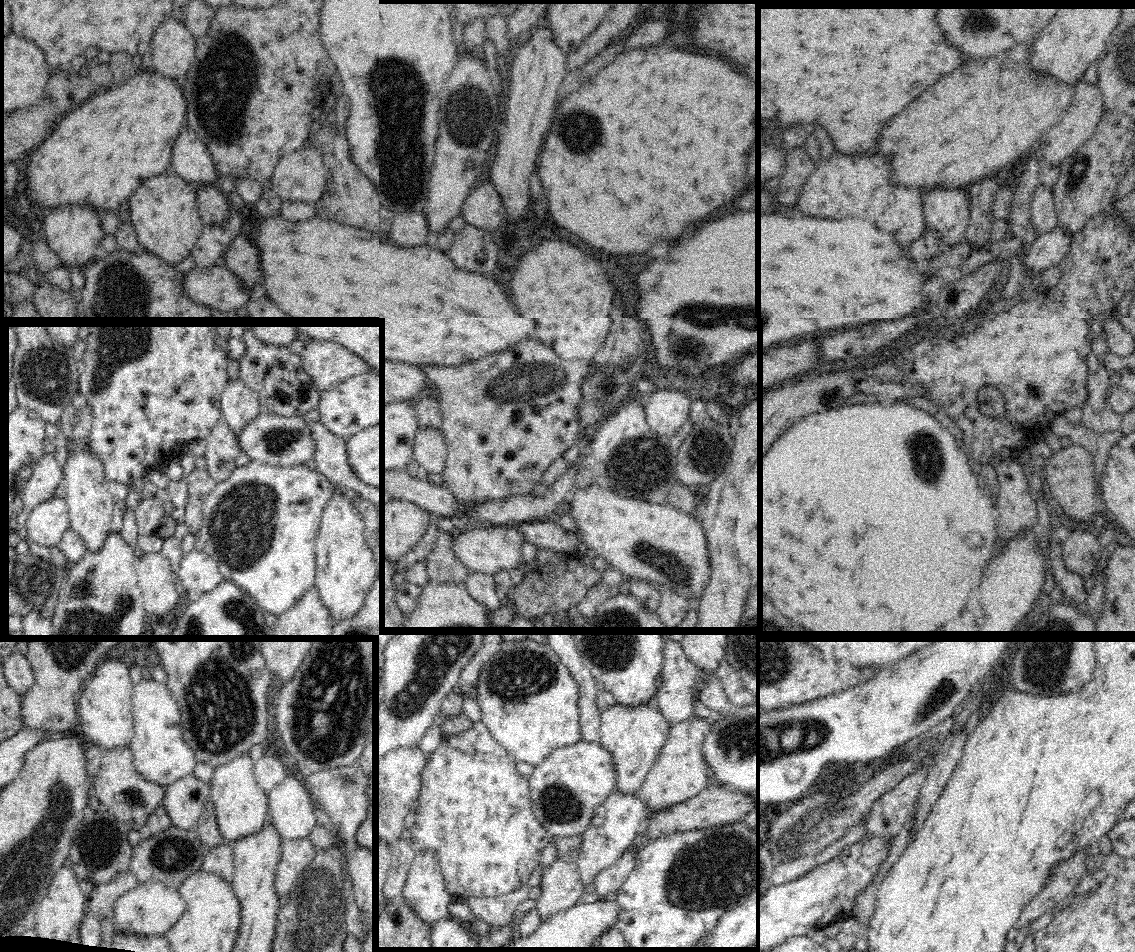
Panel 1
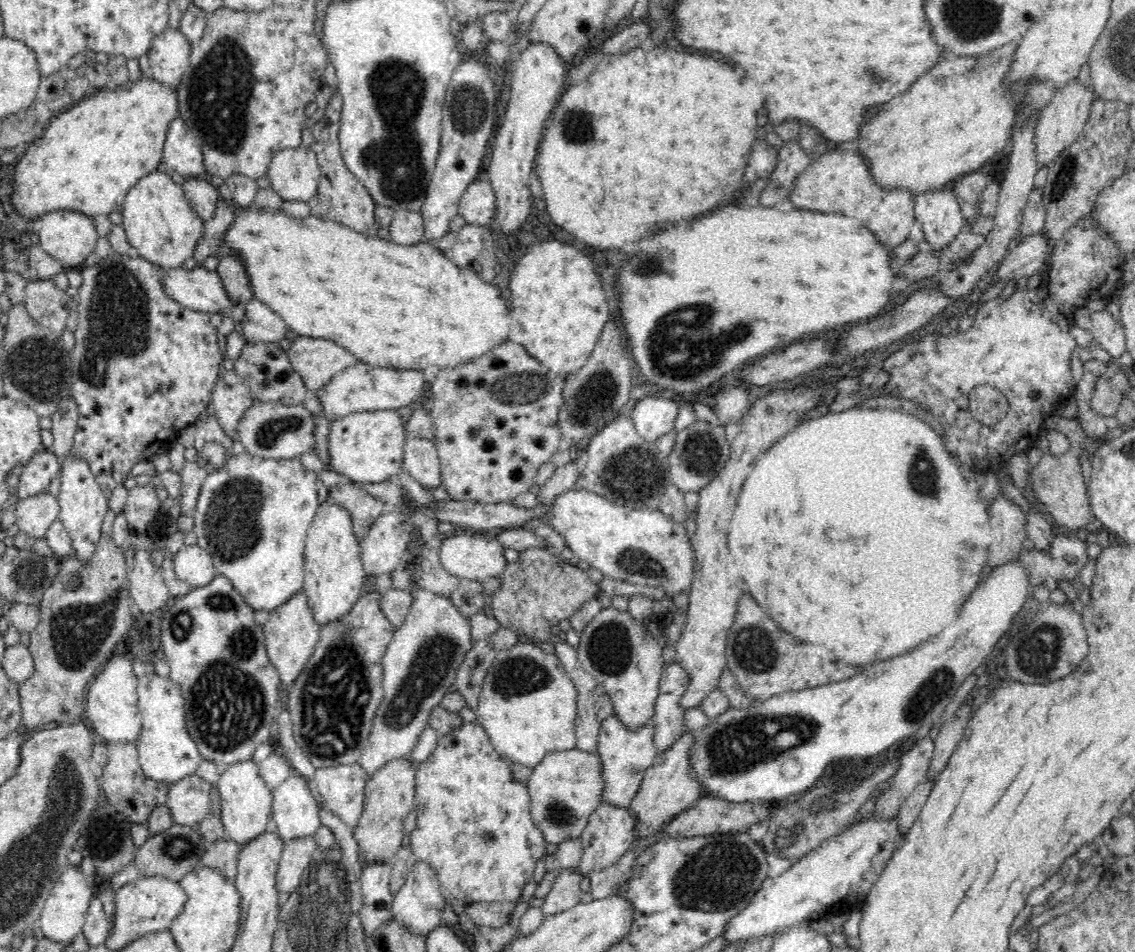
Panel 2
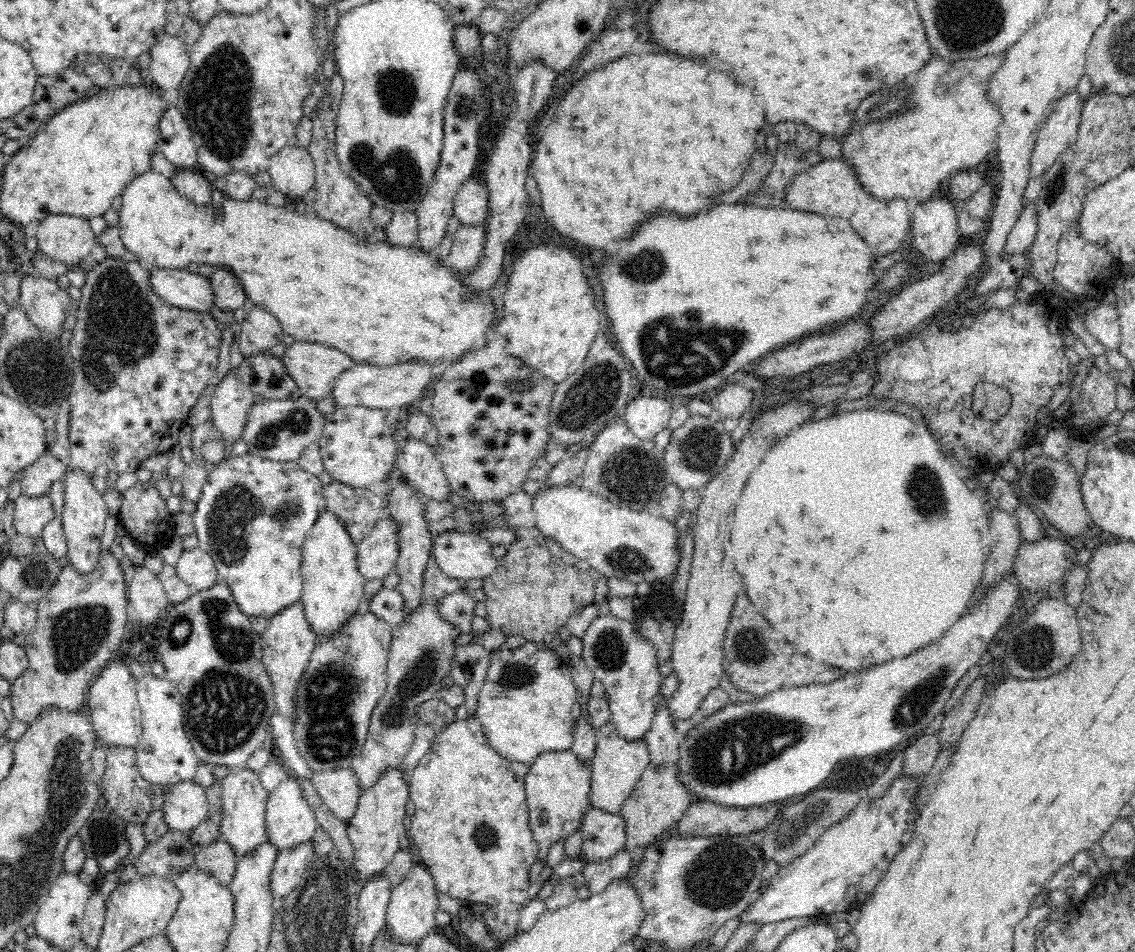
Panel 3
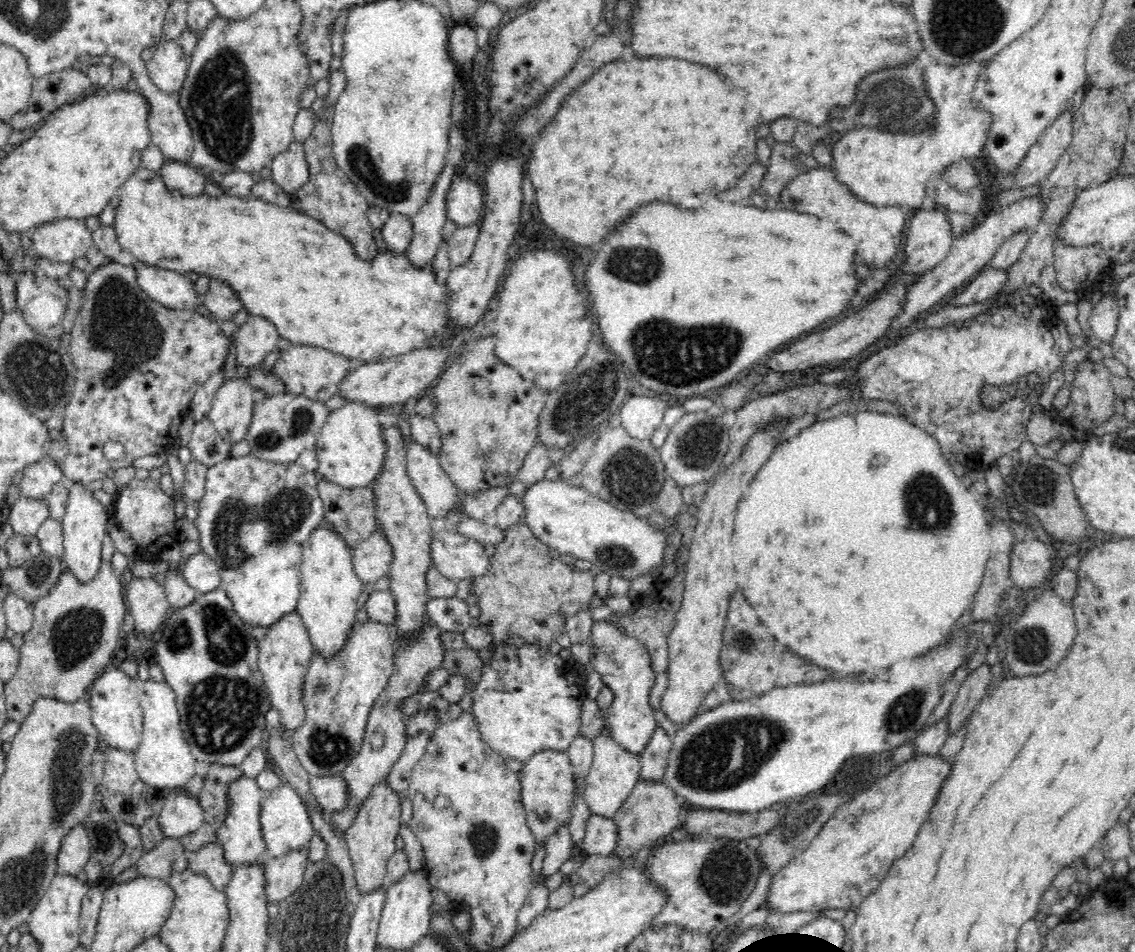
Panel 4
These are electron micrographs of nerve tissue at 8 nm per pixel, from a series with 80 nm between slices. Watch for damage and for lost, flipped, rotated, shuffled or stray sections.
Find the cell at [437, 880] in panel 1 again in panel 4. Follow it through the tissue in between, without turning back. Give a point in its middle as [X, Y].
[407, 917]

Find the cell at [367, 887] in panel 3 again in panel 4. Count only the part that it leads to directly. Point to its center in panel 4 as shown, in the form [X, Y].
[361, 940]

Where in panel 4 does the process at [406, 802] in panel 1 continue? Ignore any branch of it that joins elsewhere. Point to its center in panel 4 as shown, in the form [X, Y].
[370, 841]

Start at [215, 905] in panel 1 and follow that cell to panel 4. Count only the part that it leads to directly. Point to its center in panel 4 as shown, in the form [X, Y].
[196, 931]

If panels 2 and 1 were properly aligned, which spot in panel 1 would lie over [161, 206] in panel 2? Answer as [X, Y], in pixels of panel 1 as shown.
[165, 205]

